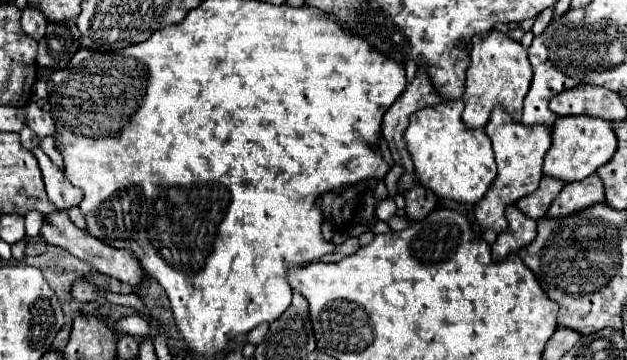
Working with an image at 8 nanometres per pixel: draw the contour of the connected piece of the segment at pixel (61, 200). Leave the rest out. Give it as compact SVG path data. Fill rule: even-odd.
M34 147L32 153L34 153L34 157L38 159L38 165L40 165L44 183L46 183L48 199L50 199L58 209L68 209L68 207L78 205L80 199L82 199L82 191L76 189L76 187L72 187L72 185L68 183L68 179L64 179L62 171L50 161L50 157L48 157L40 147Z

